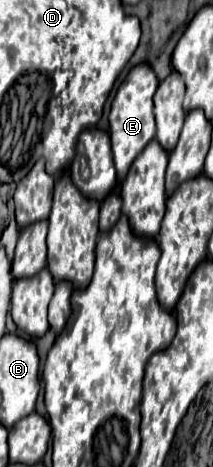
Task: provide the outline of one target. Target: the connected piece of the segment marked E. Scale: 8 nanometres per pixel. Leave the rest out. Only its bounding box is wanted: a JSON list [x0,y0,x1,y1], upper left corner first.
[109,63,159,183]

